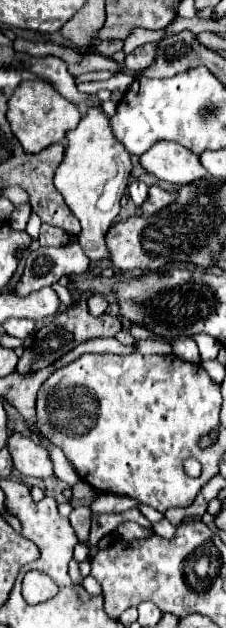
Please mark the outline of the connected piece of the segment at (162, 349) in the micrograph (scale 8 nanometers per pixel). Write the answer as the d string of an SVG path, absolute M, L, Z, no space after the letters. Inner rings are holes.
M138 341L136 351L144 355L172 355L172 345L158 343L158 341Z

